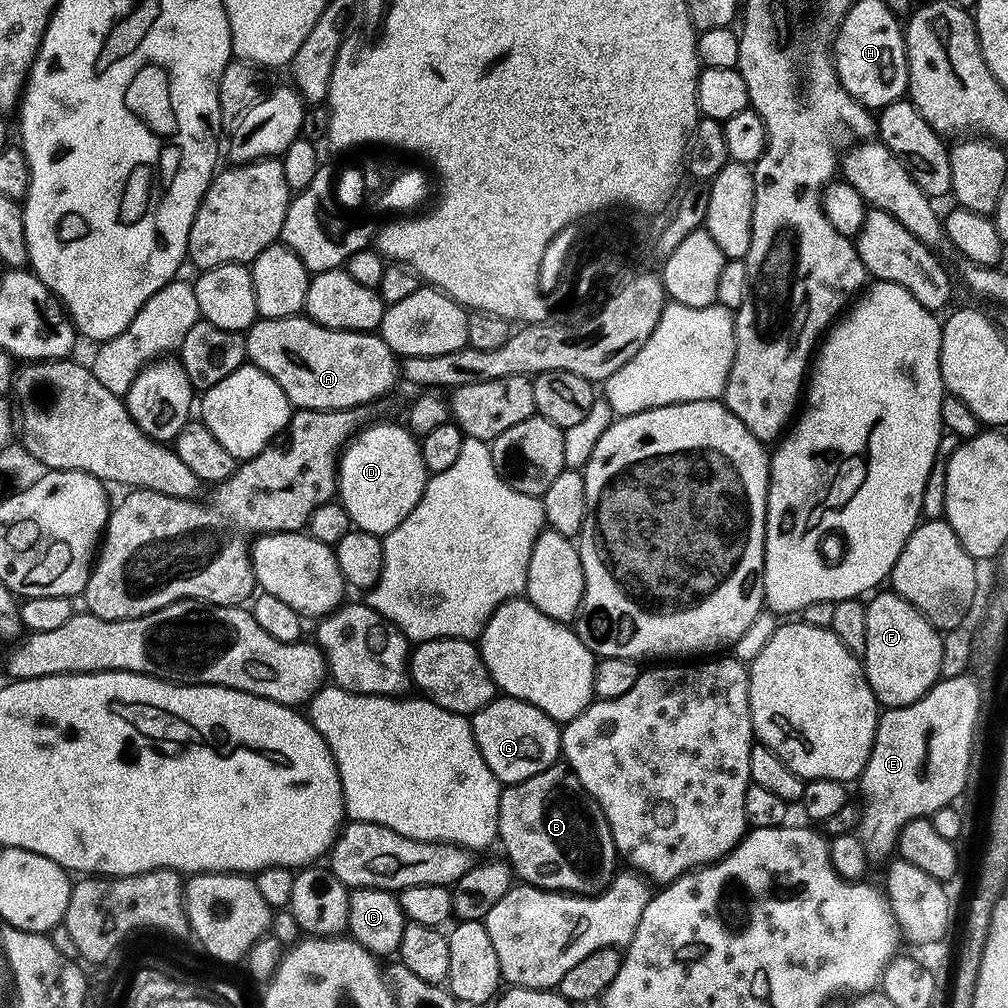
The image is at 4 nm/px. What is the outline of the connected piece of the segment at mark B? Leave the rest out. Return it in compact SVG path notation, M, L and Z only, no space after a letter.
M553 766L542 770L542 774L534 774L534 778L526 778L517 784L509 784L500 793L500 805L498 806L498 844L504 847L503 855L509 864L512 865L512 871L525 884L532 884L536 888L545 888L551 892L571 892L578 896L594 896L607 888L609 882L618 871L618 853L614 846L614 838L610 834L610 826L606 822L604 812L593 800L587 790L578 782L578 778L567 766Z

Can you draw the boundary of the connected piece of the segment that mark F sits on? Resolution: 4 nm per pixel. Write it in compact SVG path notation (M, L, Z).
M880 590L872 598L866 604L866 650L862 654L864 677L876 695L877 705L885 709L905 708L922 699L941 679L942 636L913 604L897 592Z

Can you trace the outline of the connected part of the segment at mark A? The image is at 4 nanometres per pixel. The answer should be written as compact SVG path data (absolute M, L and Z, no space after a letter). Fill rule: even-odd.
M297 314L286 319L261 317L247 329L245 339L247 361L274 378L295 409L366 406L400 380L397 356L376 332L338 331Z

